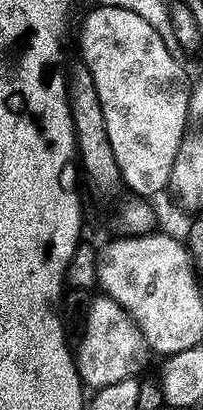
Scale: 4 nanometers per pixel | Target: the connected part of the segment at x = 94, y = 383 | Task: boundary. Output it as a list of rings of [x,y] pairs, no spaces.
[[[92,300],[87,306],[87,318],[83,324],[83,337],[77,342],[73,356],[79,368],[79,378],[88,390],[109,387],[109,383],[121,383],[121,379],[135,377],[147,365],[149,350],[147,340],[133,323],[129,314],[116,301]]]

